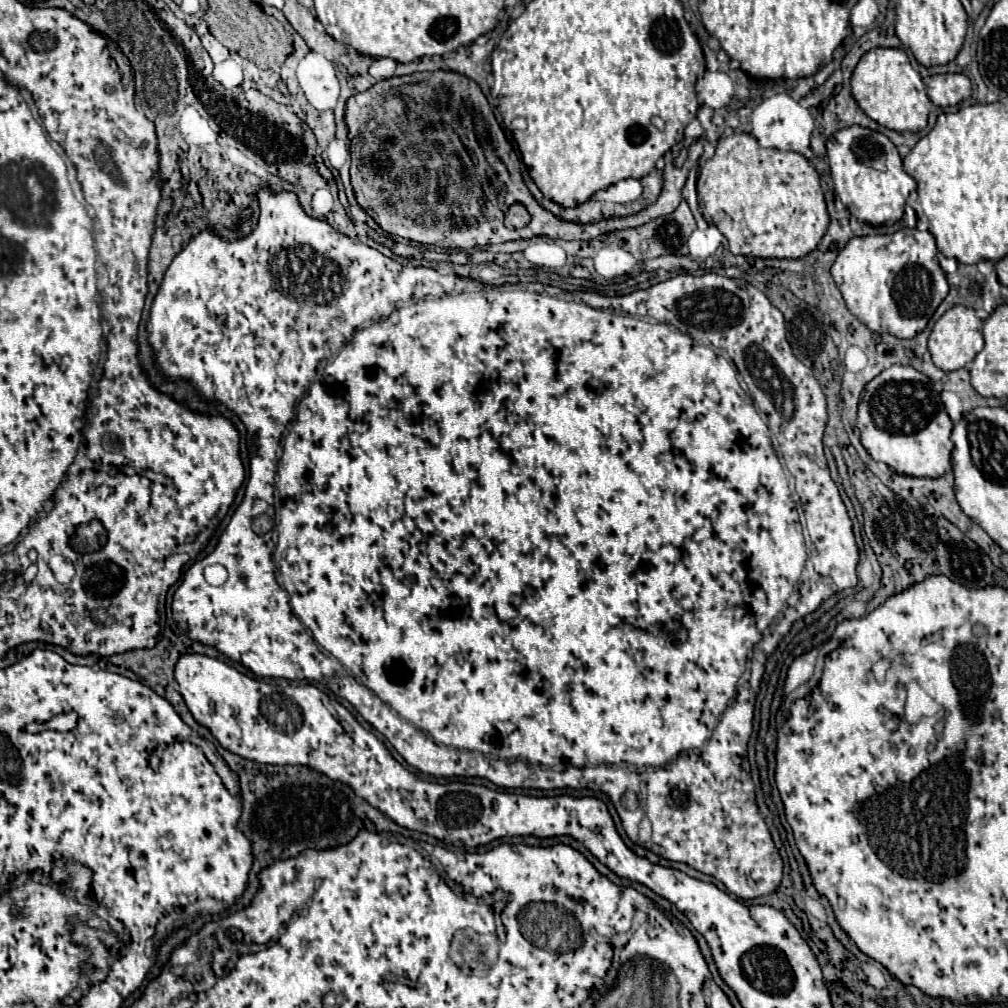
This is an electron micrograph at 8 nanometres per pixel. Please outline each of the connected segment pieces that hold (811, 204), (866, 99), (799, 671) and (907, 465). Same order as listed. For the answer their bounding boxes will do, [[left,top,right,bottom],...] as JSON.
[[697,134,829,258],[851,48,931,132],[785,648,819,692],[857,366,953,478]]

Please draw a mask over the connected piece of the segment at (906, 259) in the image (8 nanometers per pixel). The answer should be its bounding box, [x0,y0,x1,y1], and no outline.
[831,230,949,338]

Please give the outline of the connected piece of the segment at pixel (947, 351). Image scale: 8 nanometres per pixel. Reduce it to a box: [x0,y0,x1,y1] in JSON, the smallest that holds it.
[929,306,983,372]

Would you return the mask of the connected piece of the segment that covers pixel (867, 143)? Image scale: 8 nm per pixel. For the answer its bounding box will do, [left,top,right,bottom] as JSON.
[827,126,917,226]

